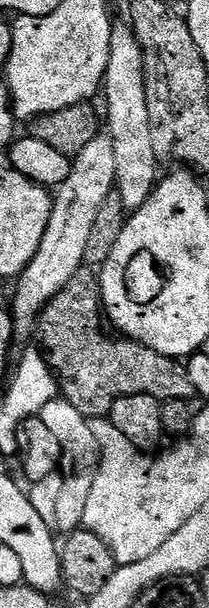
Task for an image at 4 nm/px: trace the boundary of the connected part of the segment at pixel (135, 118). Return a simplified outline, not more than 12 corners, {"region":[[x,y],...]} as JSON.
{"region":[[113,26],[102,95],[129,213],[156,190],[144,54]]}

